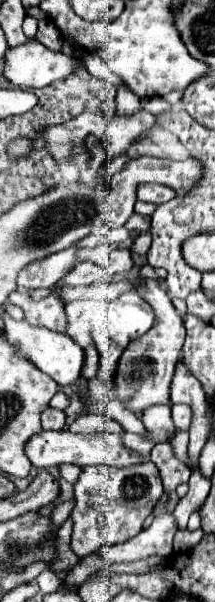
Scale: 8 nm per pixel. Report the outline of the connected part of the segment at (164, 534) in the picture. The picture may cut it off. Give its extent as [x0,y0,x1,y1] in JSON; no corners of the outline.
[102,514,176,564]

